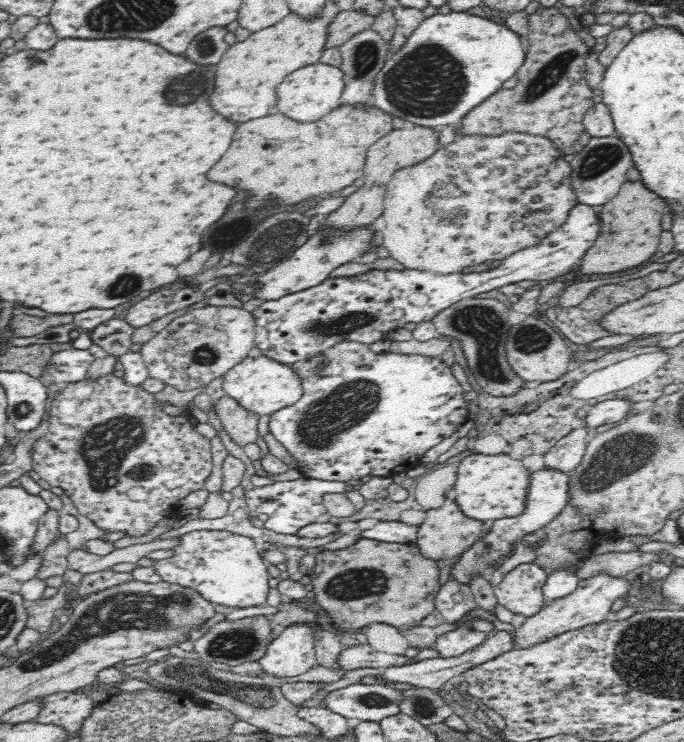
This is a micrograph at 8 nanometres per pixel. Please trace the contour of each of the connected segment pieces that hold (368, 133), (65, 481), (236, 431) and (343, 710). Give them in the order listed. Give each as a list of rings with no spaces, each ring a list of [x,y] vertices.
[[[346,104],[312,124],[298,124],[285,114],[248,120],[238,126],[226,156],[210,168],[208,180],[248,192],[246,208],[250,210],[262,208],[266,202],[288,206],[310,196],[334,194],[363,176],[370,146],[392,132],[392,119],[375,105]]]
[[[113,373],[106,374],[102,378],[90,380],[85,377],[80,382],[70,382],[66,388],[55,396],[48,412],[50,425],[48,431],[42,434],[32,446],[32,470],[38,472],[42,480],[49,482],[51,486],[62,488],[68,498],[74,503],[81,515],[87,516],[98,528],[107,532],[126,532],[128,536],[144,536],[148,534],[162,518],[169,516],[168,508],[176,502],[186,498],[195,490],[202,490],[206,478],[212,470],[212,452],[210,451],[210,440],[195,431],[196,419],[190,414],[180,414],[177,417],[168,415],[162,407],[155,402],[152,392],[146,392],[140,384],[130,386],[124,382],[122,377],[116,377]]]
[[[228,395],[215,401],[213,406],[222,428],[227,432],[232,442],[245,447],[255,443],[258,438],[258,419],[260,415],[248,412],[240,403]]]
[[[356,683],[329,692],[321,706],[351,722],[380,722],[400,713],[401,690],[386,684]]]

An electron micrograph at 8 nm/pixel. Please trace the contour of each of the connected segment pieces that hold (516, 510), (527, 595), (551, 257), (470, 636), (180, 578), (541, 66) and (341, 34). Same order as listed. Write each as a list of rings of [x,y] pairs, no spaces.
[[[471,454],[458,463],[456,480],[456,505],[468,518],[491,523],[499,518],[518,516],[526,508],[528,494],[528,470],[521,458],[512,459],[509,454]]]
[[[535,562],[521,563],[504,575],[498,585],[493,586],[497,601],[513,614],[534,616],[544,608],[543,586],[546,578],[548,578],[548,573]]]
[[[587,204],[574,205],[566,217],[566,224],[550,232],[544,240],[532,248],[522,248],[508,258],[495,263],[495,267],[484,272],[454,272],[453,274],[436,274],[422,270],[370,270],[356,276],[330,278],[313,288],[284,296],[279,300],[265,301],[251,313],[255,320],[255,346],[260,348],[262,355],[278,363],[292,366],[299,361],[308,361],[319,358],[321,366],[320,376],[341,375],[337,364],[331,361],[330,355],[321,355],[328,348],[332,348],[338,342],[353,340],[362,344],[374,344],[382,340],[386,333],[397,328],[404,328],[408,322],[418,324],[424,320],[432,320],[438,312],[447,309],[462,300],[475,298],[476,295],[499,289],[509,284],[522,282],[522,280],[556,280],[562,279],[582,262],[586,252],[592,248],[592,244],[598,240],[600,234],[600,218],[598,208]]]
[[[480,617],[460,620],[452,632],[438,636],[434,648],[440,658],[454,658],[482,644],[486,640],[486,632],[492,629],[492,623]]]
[[[192,530],[180,536],[180,544],[170,548],[172,555],[155,560],[153,568],[163,581],[193,588],[212,604],[234,608],[266,605],[270,575],[260,554],[260,544],[252,538],[227,530]]]
[[[540,5],[534,14],[529,16],[526,58],[516,74],[518,79],[516,86],[498,91],[466,114],[458,124],[460,136],[470,136],[470,134],[500,136],[502,132],[523,132],[549,138],[563,156],[577,154],[591,139],[584,128],[583,118],[597,101],[585,79],[586,58],[590,54],[590,48],[586,47],[582,39],[576,35],[566,16],[553,6],[546,8]]]
[[[345,10],[338,13],[332,22],[328,23],[327,37],[324,48],[339,47],[352,36],[370,28],[376,17],[356,10]]]

